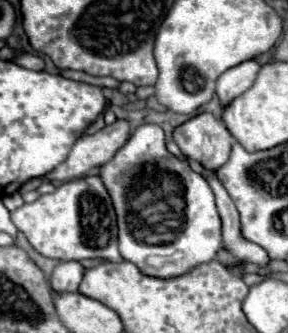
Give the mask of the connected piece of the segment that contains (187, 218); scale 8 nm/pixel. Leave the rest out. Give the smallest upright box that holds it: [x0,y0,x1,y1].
[99,124,221,278]

